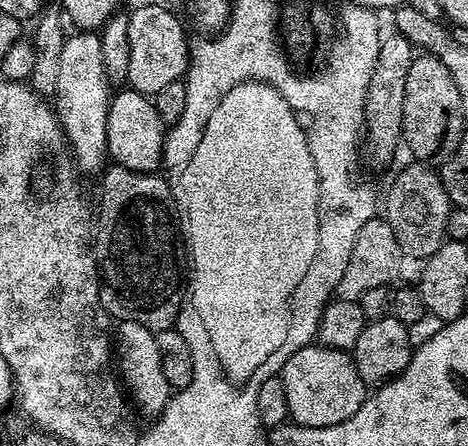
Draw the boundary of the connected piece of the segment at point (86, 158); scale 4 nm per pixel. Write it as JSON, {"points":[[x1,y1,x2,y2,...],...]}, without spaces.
{"points":[[76,31,72,37,63,40,59,72,57,73,56,91,54,92,54,107,58,118,62,120,62,132,66,134,66,141,72,148,74,162,83,172,103,170,108,159,106,150,106,130,108,129,108,109,111,96,108,93,110,81,106,77,106,66,103,59,103,45,101,36,94,31]]}

